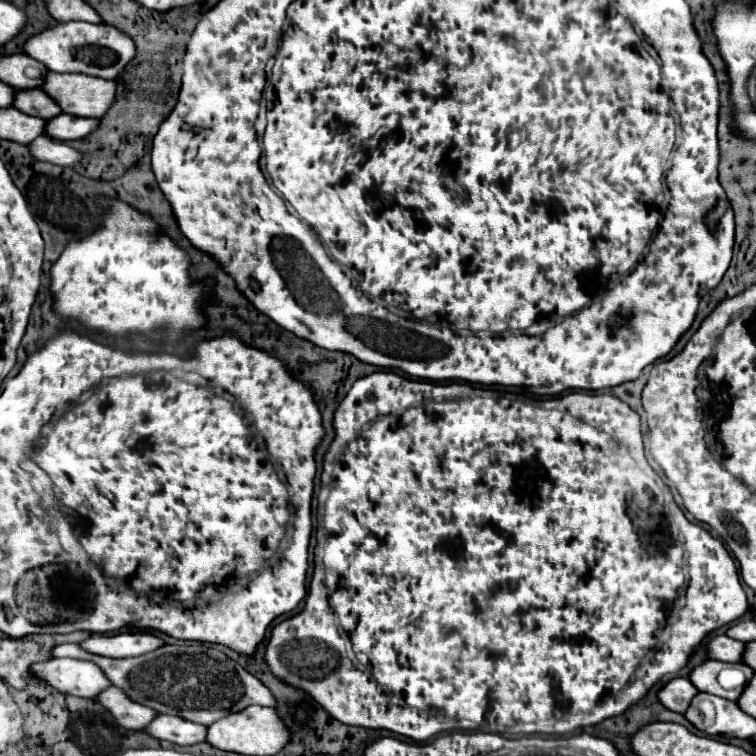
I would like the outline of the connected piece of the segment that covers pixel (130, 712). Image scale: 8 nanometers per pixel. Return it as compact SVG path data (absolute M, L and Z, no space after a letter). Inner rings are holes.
M113 685L97 693L93 699L113 715L119 727L125 729L143 729L145 723L149 723L149 719L157 715L155 711L149 711L149 707L141 707L127 695L121 695L121 691L115 691Z

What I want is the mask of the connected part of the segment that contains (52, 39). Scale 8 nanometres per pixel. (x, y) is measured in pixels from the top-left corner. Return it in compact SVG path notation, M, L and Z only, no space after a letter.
M69 21L43 29L41 33L29 37L23 45L23 53L49 67L49 71L83 73L101 79L115 79L135 55L135 43L125 33L119 33L115 27L103 23L93 25L85 21Z

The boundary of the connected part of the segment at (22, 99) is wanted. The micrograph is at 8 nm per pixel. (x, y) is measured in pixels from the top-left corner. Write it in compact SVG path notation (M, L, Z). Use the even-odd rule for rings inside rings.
M41 89L17 91L13 97L13 107L27 113L27 115L41 117L45 121L61 113L61 109L57 109L57 103L53 103L53 99L49 99Z

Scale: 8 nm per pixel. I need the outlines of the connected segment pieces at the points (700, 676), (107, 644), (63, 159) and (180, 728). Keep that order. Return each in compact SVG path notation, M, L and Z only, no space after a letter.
M705 661L701 665L697 665L691 673L689 673L689 681L697 687L697 691L703 691L703 693L713 693L717 697L723 697L723 699L731 699L731 701L737 701L739 695L741 695L741 689L723 689L717 681L717 675L721 669L725 667L737 667L741 669L747 679L753 677L753 669L751 667L745 667L743 663L721 663L721 661Z
M117 633L117 635L91 635L79 647L93 655L103 657L137 657L145 651L155 651L163 641L151 633Z
M37 137L27 145L27 149L35 161L47 161L61 167L71 167L73 163L81 161L81 153L77 149L69 147L67 143L53 141L49 137Z
M157 715L157 719L153 719L143 731L155 739L165 739L175 745L195 745L205 741L207 727L173 715Z

